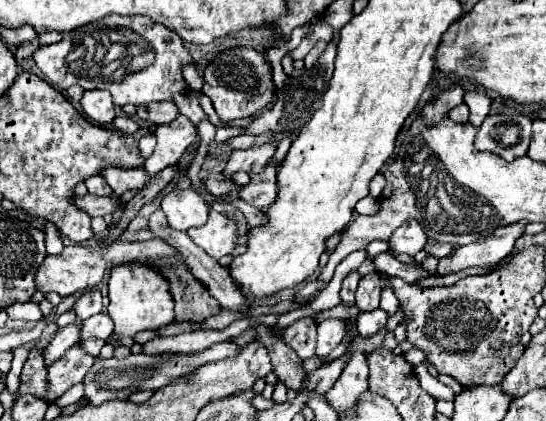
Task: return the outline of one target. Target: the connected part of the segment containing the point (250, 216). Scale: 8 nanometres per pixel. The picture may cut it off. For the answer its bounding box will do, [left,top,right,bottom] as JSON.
[222,195,266,226]

